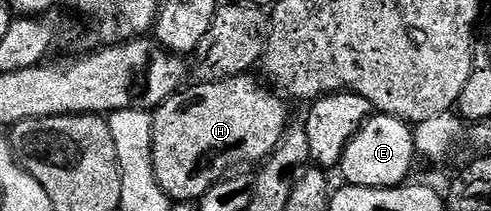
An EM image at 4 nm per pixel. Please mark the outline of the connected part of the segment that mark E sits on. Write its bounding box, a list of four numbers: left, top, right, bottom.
[337,112,417,190]

